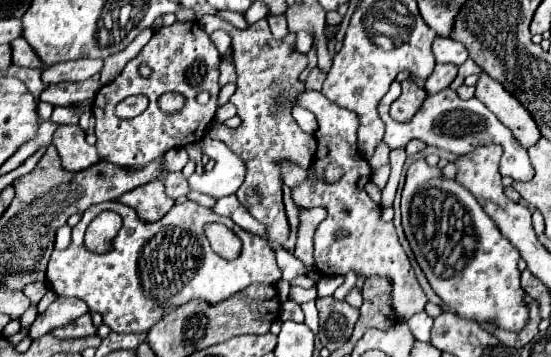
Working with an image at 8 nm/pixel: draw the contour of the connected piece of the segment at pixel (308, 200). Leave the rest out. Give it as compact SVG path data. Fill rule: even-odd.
M305 90L297 98L297 104L307 108L309 112L313 112L317 118L317 130L315 130L317 152L315 152L315 158L311 164L313 174L319 176L319 170L325 170L325 166L329 162L337 162L345 170L345 176L335 184L325 184L321 178L315 178L313 182L309 178L305 178L299 186L291 188L292 198L297 206L302 209L322 206L327 208L327 214L329 214L319 224L319 228L314 234L313 260L315 260L317 270L323 276L329 276L329 274L343 276L349 270L355 270L355 274L361 274L363 278L369 278L371 274L389 278L393 282L393 308L397 312L397 318L409 320L413 314L423 312L423 308L429 300L415 278L415 272L413 272L407 254L403 252L403 248L399 244L393 222L383 222L381 206L375 202L367 202L371 198L365 192L365 184L369 182L367 178L371 176L371 170L369 170L371 166L357 148L359 118L351 110L331 104L331 100L327 100L321 92L315 92L315 90ZM339 228L349 230L349 236L337 240L335 232Z

